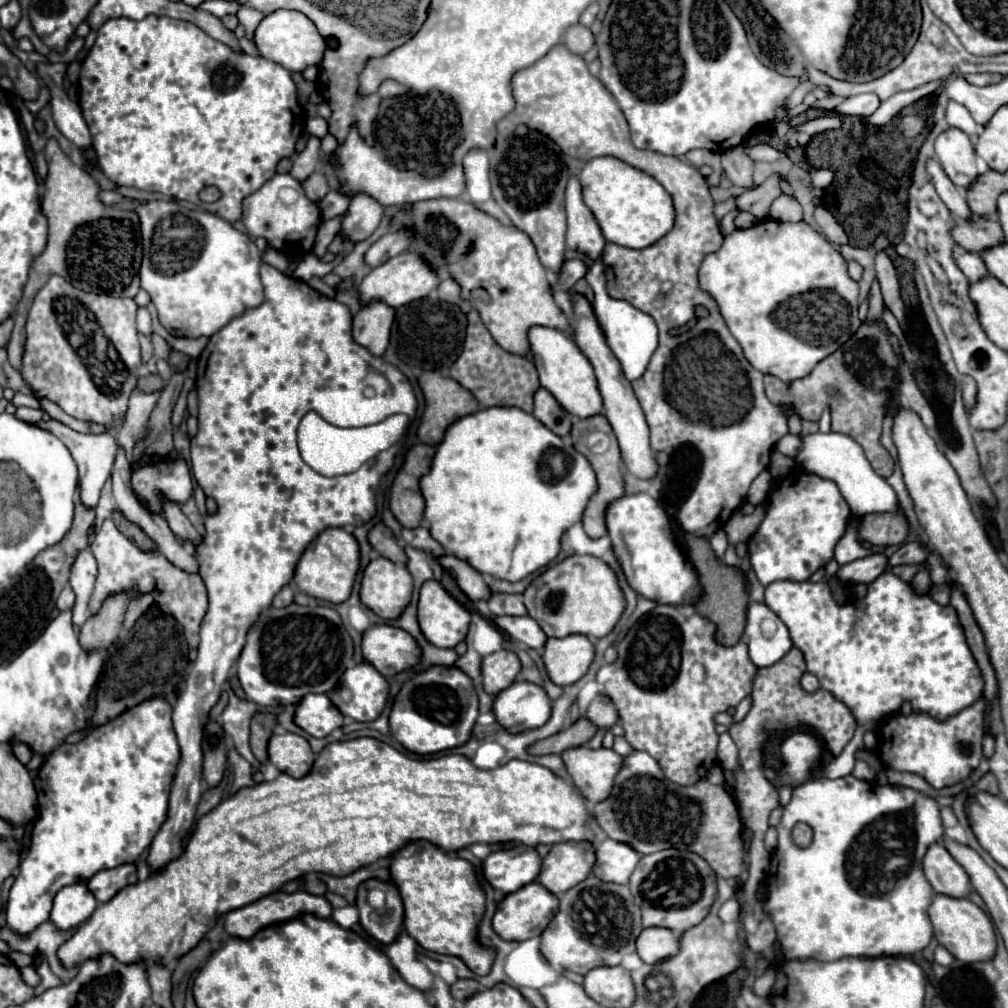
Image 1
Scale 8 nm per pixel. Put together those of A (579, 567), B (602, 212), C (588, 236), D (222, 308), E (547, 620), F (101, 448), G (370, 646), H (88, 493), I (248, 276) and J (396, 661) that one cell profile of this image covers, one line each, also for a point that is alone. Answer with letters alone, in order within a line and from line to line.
A E
B
C
D I
F H
G J

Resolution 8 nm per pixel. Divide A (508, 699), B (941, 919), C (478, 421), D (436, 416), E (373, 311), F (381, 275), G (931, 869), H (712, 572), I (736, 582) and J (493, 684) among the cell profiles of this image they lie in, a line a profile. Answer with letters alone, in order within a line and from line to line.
A
B
C
D
E
F
G
H I
J

